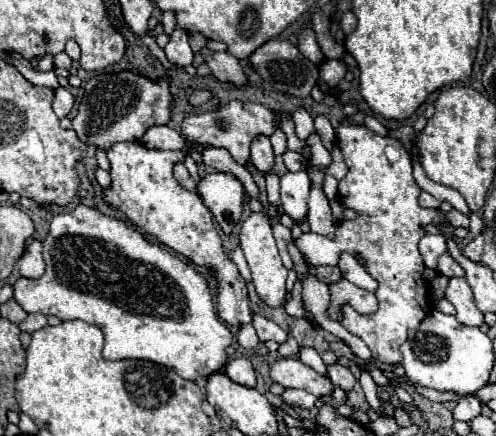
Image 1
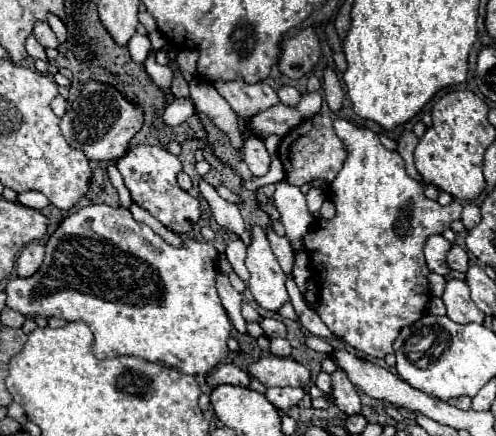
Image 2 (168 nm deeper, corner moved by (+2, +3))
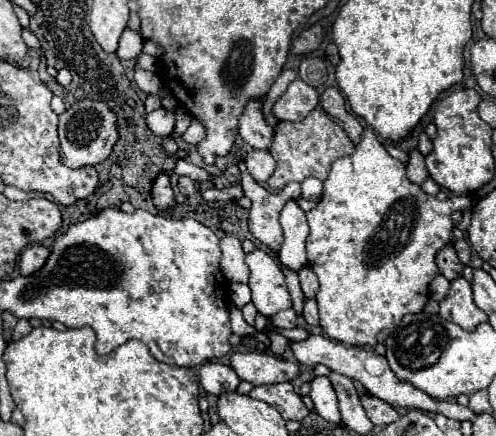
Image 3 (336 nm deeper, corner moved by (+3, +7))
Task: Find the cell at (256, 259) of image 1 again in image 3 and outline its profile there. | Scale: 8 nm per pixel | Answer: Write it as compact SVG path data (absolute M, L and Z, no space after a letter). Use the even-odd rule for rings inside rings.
M253 250L247 254L249 274L249 288L251 288L251 302L255 304L257 312L271 318L277 312L291 306L291 296L285 286L283 270L269 258L263 250Z

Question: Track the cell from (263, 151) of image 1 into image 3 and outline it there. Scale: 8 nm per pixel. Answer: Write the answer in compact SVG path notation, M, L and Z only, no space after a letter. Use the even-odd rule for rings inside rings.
M251 150L245 158L245 166L247 172L257 180L257 182L267 182L267 178L273 174L277 162L273 160L273 156L269 152L257 152Z

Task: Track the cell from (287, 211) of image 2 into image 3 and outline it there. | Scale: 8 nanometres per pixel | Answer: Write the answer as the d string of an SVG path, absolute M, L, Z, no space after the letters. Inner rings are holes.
M291 200L289 204L285 204L279 220L285 236L279 250L279 262L289 270L299 272L301 268L307 266L305 240L309 234L309 226L305 220L305 212L297 206L295 200Z

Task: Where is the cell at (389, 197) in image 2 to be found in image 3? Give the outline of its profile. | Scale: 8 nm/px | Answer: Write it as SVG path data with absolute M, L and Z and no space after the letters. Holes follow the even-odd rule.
M371 128L363 130L361 142L351 156L333 162L321 200L309 210L307 262L319 278L317 306L321 328L331 340L351 346L375 346L397 328L405 314L421 312L429 298L429 284L439 274L435 256L447 244L453 244L451 212L467 210L475 202L473 196L455 196L445 202L431 198L405 176L405 166L391 158Z

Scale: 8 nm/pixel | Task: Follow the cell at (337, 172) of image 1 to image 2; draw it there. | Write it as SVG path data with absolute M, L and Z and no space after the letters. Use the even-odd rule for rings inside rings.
M316 114L314 118L304 120L294 132L290 132L282 140L278 156L284 164L286 180L290 180L292 184L298 184L298 186L302 186L308 180L316 180L316 178L332 182L346 160L344 144L336 136L336 132L332 128L332 118L328 114Z

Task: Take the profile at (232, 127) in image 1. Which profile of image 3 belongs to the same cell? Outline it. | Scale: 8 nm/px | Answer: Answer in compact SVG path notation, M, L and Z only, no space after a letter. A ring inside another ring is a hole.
M301 78L293 80L285 94L275 102L273 114L277 120L297 122L303 120L319 102L319 94L313 86L305 84Z

